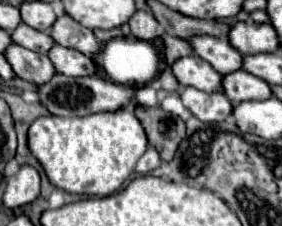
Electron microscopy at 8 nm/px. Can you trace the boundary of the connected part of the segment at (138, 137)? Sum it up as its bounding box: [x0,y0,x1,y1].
[28,110,148,196]

